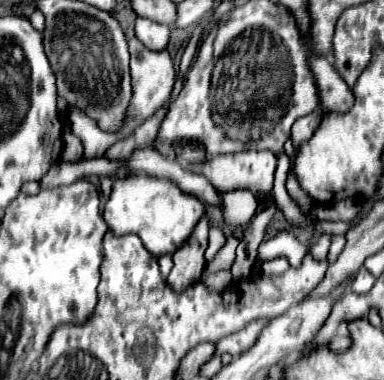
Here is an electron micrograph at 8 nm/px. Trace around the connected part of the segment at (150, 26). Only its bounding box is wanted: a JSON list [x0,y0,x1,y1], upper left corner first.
[136,17,170,51]

